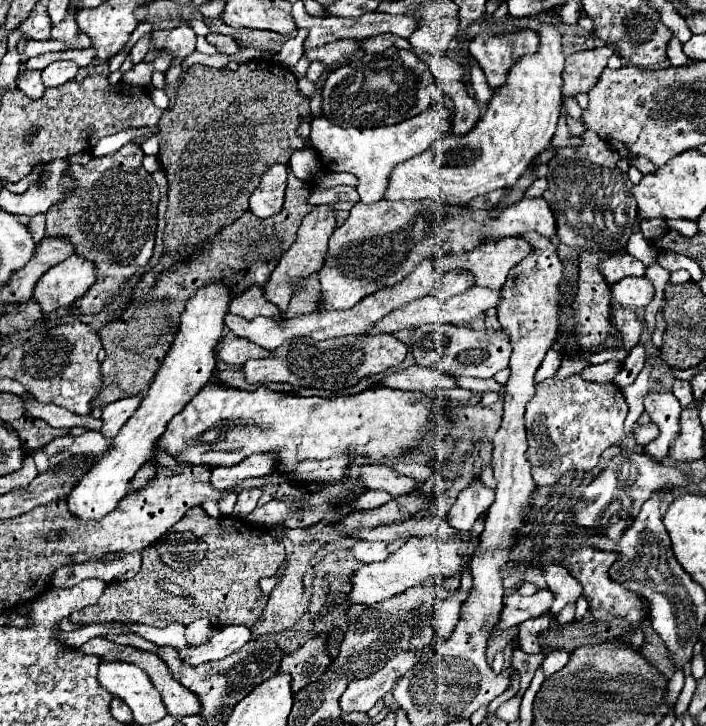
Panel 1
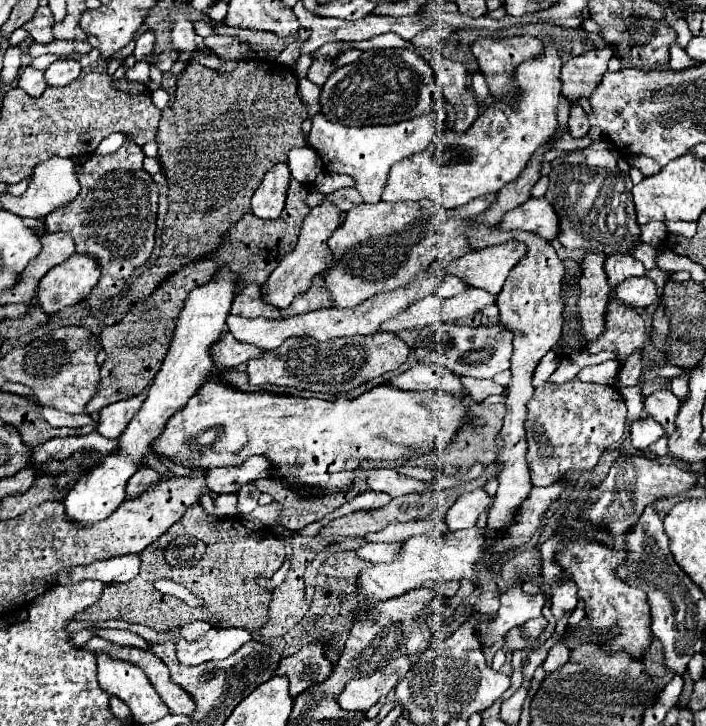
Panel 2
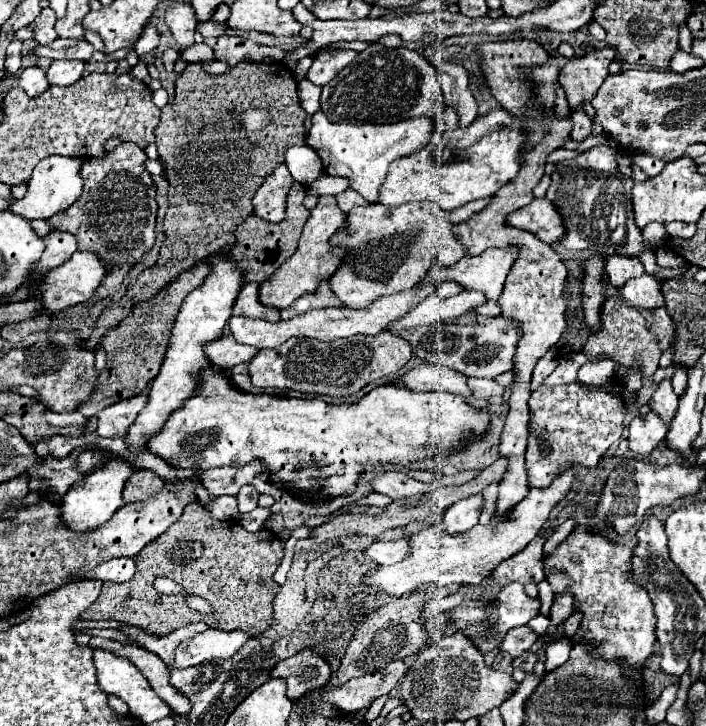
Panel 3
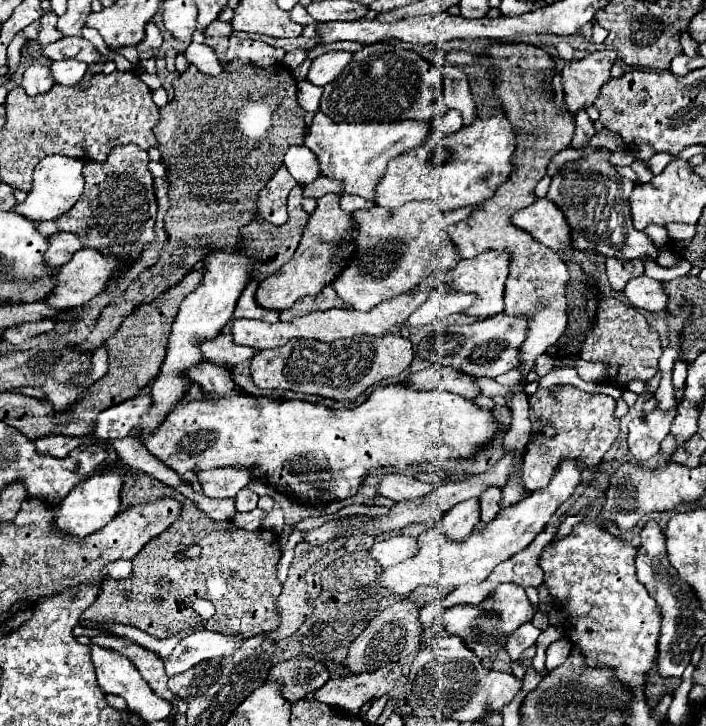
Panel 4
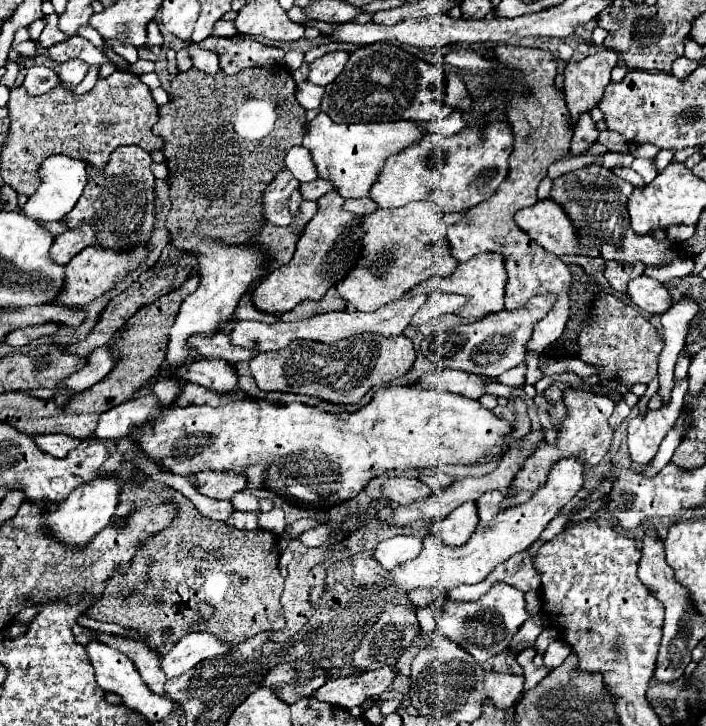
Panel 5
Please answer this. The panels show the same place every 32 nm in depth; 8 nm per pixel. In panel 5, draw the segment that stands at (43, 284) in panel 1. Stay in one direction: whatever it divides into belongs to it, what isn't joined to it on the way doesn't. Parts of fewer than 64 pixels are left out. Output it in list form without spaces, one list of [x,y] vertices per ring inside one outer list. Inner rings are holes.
[[[92,246],[84,248],[80,254],[76,254],[66,264],[66,268],[64,268],[64,284],[60,288],[60,296],[56,296],[56,300],[52,304],[68,306],[68,308],[72,308],[72,306],[86,306],[96,296],[108,292],[118,282],[122,282],[128,272],[138,268],[142,264],[142,260],[146,258],[146,252],[148,252],[146,246],[144,248],[136,248],[132,252],[114,252],[114,250],[92,248]]]

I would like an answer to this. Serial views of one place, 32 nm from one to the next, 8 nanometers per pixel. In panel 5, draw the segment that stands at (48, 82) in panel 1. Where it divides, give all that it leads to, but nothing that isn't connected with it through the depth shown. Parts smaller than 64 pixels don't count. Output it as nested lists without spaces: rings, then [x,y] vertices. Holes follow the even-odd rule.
[[[68,60],[56,66],[56,76],[64,84],[80,84],[88,72],[88,64],[82,60]]]

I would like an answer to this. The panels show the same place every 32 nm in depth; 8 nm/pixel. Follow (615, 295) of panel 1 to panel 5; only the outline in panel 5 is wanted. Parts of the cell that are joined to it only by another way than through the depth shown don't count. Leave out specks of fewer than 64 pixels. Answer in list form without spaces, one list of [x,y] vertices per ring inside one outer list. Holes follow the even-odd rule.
[[[640,276],[628,282],[628,298],[634,306],[652,314],[662,314],[672,304],[664,284],[648,276]]]

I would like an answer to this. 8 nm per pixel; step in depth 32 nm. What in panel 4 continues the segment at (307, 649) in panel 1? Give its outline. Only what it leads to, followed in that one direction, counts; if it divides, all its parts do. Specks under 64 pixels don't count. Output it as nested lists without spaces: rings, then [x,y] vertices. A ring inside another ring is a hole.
[[[300,654],[292,660],[278,662],[268,674],[268,682],[272,680],[284,684],[284,698],[288,702],[298,702],[300,698],[322,688],[330,680],[330,672],[326,664]]]

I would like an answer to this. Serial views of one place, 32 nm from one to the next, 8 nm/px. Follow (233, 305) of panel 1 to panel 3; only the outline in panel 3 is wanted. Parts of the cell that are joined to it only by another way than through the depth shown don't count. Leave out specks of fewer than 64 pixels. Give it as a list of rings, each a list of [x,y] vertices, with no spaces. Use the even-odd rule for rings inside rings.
[[[250,282],[246,284],[232,308],[234,316],[246,316],[246,318],[266,318],[266,320],[280,320],[280,312],[272,306],[264,306],[258,298],[258,284]]]

